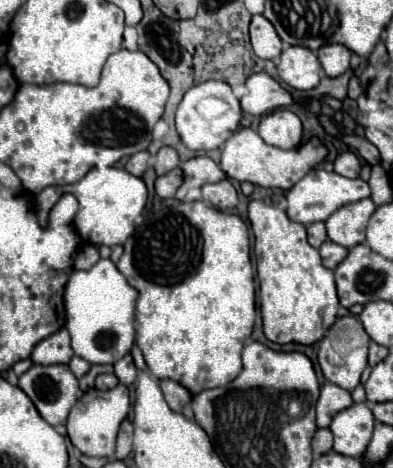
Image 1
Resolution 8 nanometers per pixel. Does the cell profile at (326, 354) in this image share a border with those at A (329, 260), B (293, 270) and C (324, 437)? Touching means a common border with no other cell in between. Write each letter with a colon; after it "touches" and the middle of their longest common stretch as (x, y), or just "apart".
A: apart
B: touches (327, 330)
C: apart

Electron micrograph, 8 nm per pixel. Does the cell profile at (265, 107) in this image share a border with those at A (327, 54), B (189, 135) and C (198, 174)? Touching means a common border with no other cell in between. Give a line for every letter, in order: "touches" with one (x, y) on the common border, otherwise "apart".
A: apart
B: touches (240, 107)
C: apart

